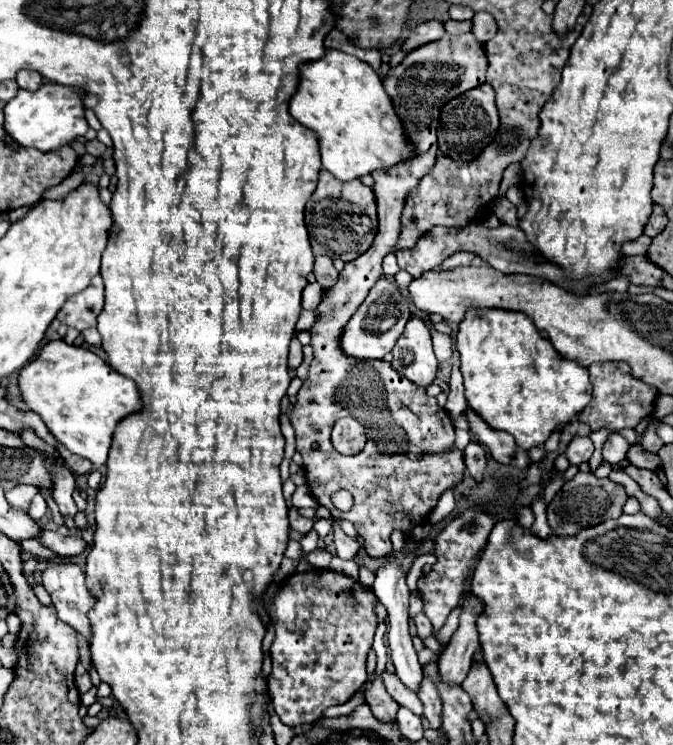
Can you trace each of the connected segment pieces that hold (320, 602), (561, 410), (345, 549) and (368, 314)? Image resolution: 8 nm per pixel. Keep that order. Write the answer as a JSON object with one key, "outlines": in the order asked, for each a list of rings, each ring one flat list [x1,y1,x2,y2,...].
{"outlines":[[[326,569,294,573,280,585,270,605,270,619,274,623,276,639,270,647,272,673,268,679,268,693,276,715,284,725,296,727,300,723,318,721,326,707,346,703,366,683,366,657,378,625,374,599,374,593,368,591,362,583]],[[488,309,480,313,468,311,466,321,460,323,456,335,456,349,462,359,460,371,464,375,468,405,490,425,490,429,514,435,518,447,526,451,544,445,544,441,556,429,568,425,590,403,592,385,588,369,578,365,576,361,560,357,558,351,552,347,552,343,540,337,538,329,524,313,502,311,502,309]],[[334,525,334,545,336,545,336,555,340,559,354,559,356,553,362,549,362,545,356,545,356,539,350,539,338,525]],[[382,277,370,289,364,303,358,307,358,311,348,321,348,325,346,325,344,333,342,333,342,339,340,339,342,349,352,357,382,359,396,345,396,339,402,335,408,317,410,317,408,299,402,295,400,287,394,281,388,281,386,277]]]}

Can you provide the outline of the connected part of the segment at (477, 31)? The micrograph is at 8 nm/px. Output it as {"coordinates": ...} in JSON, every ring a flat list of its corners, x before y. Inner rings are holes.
{"coordinates":[[478,11,472,21,474,21,472,33,474,33,474,37,476,37,480,43,490,41,490,39,496,35,496,31,498,31,498,25,496,25,494,17,492,17,490,13,486,13,486,11]]}

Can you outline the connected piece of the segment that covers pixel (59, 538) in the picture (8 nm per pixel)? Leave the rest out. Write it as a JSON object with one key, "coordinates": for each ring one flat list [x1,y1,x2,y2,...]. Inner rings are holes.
{"coordinates":[[44,531,40,535,40,543,46,545,48,549,52,549,54,553,62,555,62,557,80,555,88,547,88,543,82,537,76,537,76,535,60,535,56,531]]}

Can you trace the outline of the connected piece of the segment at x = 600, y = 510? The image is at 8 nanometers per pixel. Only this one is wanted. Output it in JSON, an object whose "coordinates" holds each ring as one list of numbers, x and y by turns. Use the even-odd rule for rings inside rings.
{"coordinates":[[576,473,576,477,562,487,564,499,554,499,548,505,548,525,558,535,576,535,586,527,594,527,606,519,618,519,622,507,628,499,622,485,612,483,610,479,598,479,594,473]]}

